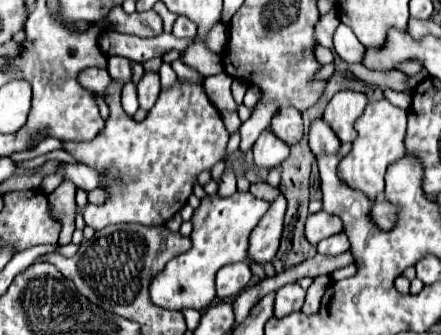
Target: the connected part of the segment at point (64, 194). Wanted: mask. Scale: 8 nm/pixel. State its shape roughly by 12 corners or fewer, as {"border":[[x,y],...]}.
{"border":[[71,182],[47,198],[59,224],[59,246],[71,242],[75,230],[75,192]]}

